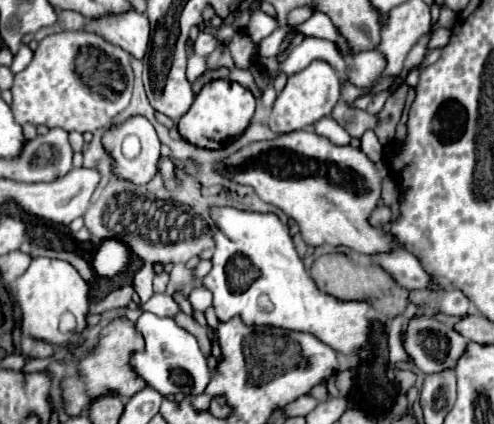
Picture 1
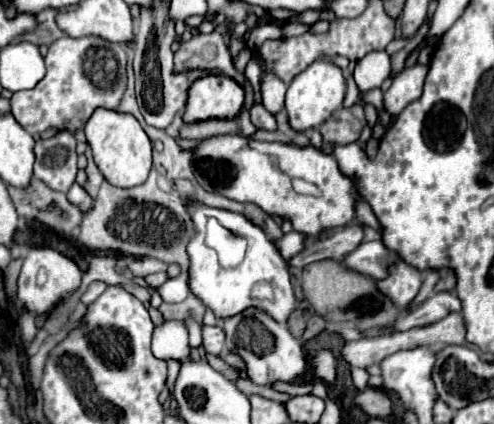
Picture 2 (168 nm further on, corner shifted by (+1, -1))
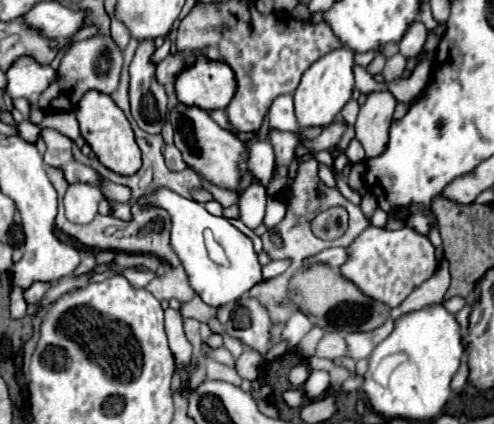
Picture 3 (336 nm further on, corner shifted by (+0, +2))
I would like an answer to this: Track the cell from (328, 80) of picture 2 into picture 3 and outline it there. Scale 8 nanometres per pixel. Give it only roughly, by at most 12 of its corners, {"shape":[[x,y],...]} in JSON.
{"shape":[[334,49],[294,93],[300,127],[326,127],[350,101],[354,51]]}

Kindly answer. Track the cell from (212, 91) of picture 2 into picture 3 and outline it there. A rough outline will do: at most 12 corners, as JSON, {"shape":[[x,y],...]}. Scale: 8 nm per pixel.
{"shape":[[202,53],[176,75],[176,97],[204,111],[226,109],[232,69]]}

